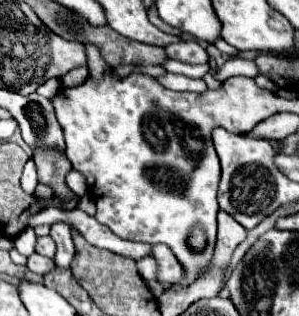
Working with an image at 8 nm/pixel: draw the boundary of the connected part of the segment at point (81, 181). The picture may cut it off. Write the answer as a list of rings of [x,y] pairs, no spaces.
[[[75,169],[69,171],[69,175],[65,177],[65,181],[67,181],[67,187],[69,187],[75,195],[85,195],[85,193],[89,191],[89,187],[87,187],[87,183],[85,183],[85,177],[83,177],[81,173],[77,173]]]

